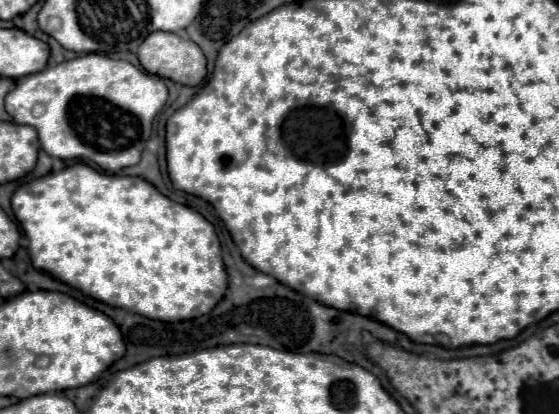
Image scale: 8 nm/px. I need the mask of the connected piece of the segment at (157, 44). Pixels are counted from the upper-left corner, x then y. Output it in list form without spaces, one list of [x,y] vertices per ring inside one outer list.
[[[151,32],[151,36],[147,36],[147,40],[143,40],[143,44],[139,46],[137,58],[149,74],[157,74],[161,78],[169,78],[185,86],[199,86],[207,76],[207,60],[201,48],[193,40],[181,38],[179,34]]]

